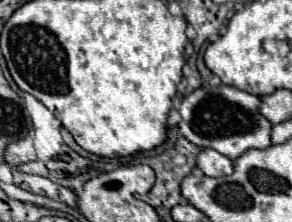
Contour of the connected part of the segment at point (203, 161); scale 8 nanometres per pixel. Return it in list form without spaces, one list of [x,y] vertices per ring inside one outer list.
[[[206,148],[198,154],[198,168],[206,174],[206,176],[224,176],[224,174],[232,174],[234,172],[234,166],[232,166],[232,160],[212,148]]]

